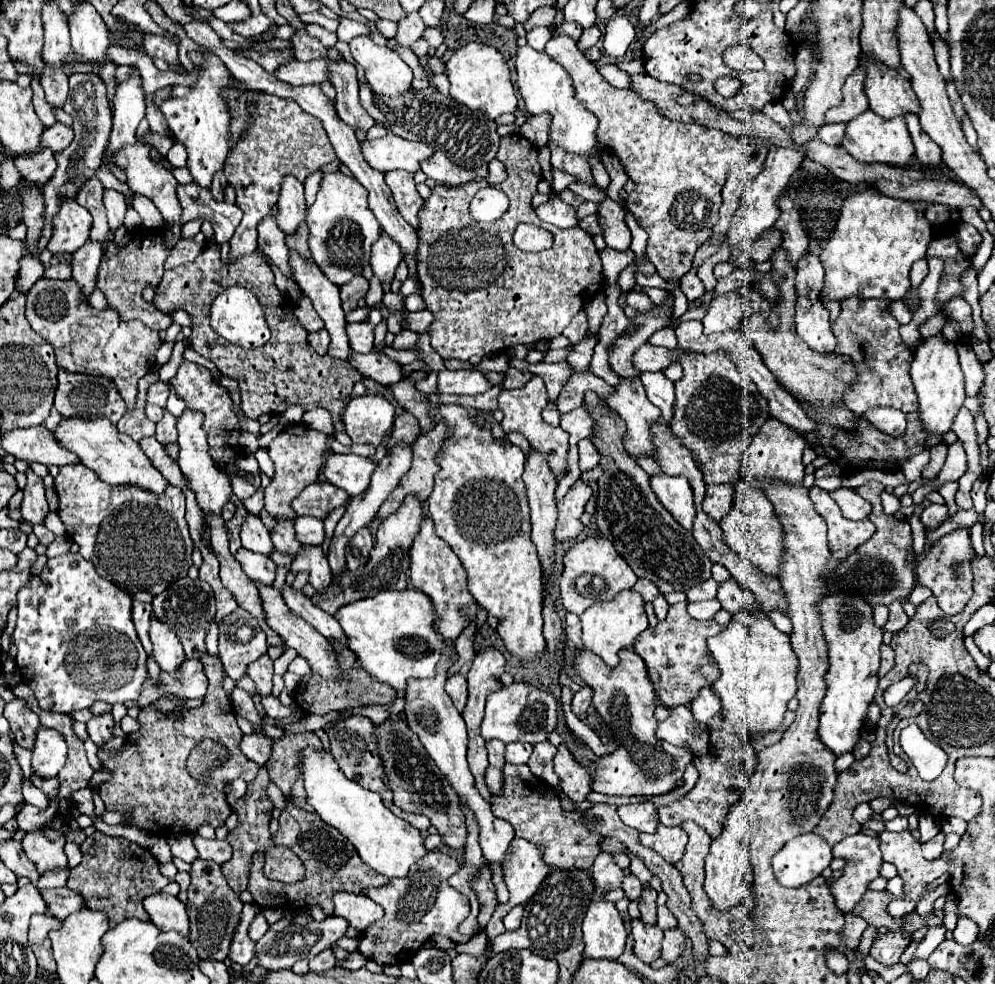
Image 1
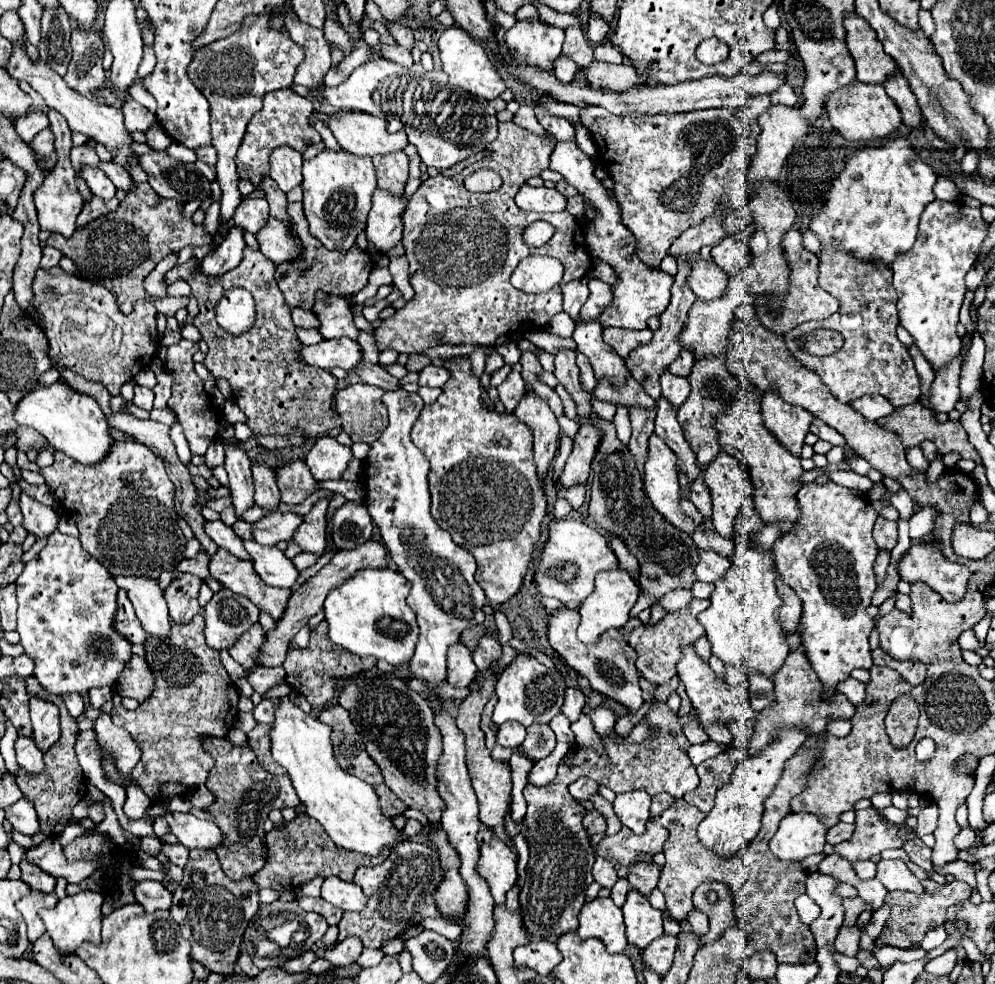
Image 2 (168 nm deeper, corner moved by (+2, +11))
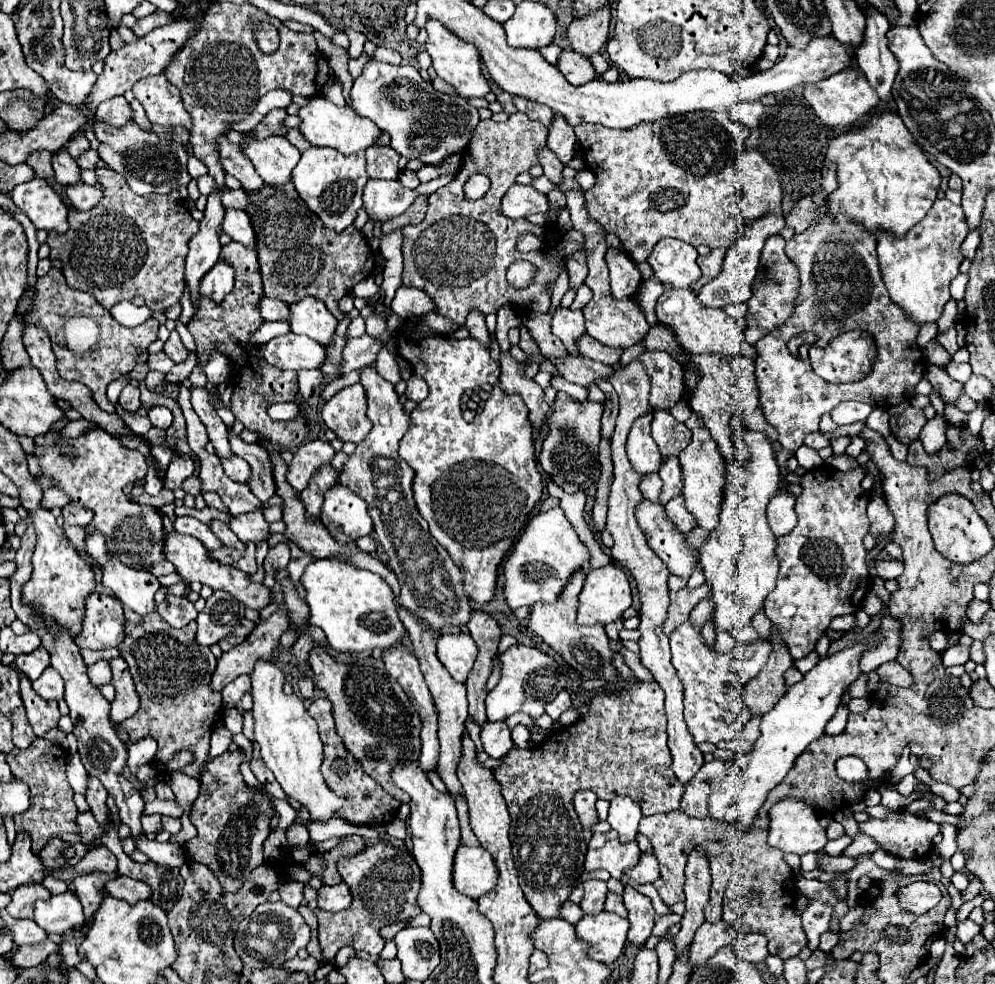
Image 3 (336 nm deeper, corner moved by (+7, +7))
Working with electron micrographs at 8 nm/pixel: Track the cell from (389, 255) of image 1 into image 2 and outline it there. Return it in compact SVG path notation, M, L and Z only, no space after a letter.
M376 190L372 196L372 210L368 214L366 238L368 244L378 252L386 254L402 240L402 220L400 214L406 208L404 196L388 196L384 190Z

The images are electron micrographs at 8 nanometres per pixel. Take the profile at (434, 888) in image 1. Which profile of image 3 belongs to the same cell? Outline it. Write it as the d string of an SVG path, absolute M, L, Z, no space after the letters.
M377 842L363 852L337 860L337 870L349 886L353 902L343 912L315 912L319 918L319 940L325 960L333 960L335 952L343 946L365 950L377 956L383 950L379 928L397 920L415 918L421 910L417 906L417 892L421 886L421 870L407 850Z

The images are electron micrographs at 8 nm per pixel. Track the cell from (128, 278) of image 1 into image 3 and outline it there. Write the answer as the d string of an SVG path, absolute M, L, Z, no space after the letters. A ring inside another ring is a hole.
M35 152L35 156L27 158L27 164L33 168L35 178L45 178L51 188L59 192L65 206L71 206L67 216L69 230L65 234L49 232L47 236L47 244L51 248L49 258L61 260L63 274L71 288L91 292L103 308L111 308L119 300L143 296L149 310L165 312L181 300L185 290L183 260L187 256L189 240L199 232L199 222L191 218L187 204L177 190L171 190L169 194L139 196L131 192L123 176L109 168L97 168L95 176L101 184L103 198L95 208L79 212L73 208L63 186L51 172L51 152ZM81 262L103 264L101 270L105 272L101 274L105 276L105 282L99 284L91 272L81 272Z

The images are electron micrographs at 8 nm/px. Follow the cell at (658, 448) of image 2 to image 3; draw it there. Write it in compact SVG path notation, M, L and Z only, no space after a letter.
M653 412L639 416L633 422L627 442L625 442L629 462L639 474L659 472L661 468L661 456L659 456L655 440L651 438L651 422L653 422Z

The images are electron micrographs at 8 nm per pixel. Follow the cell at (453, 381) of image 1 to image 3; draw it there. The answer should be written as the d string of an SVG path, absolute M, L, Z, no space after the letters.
M411 376L411 380L407 382L407 390L405 396L413 402L421 402L427 398L427 382L419 380L419 376Z

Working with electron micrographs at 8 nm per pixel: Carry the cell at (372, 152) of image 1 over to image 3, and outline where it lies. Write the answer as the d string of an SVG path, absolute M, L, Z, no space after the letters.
M313 96L309 100L309 104L299 108L297 116L301 118L299 132L307 142L311 142L313 146L335 148L341 154L355 154L359 150L367 150L369 146L377 144L377 138L381 134L381 130L375 128L375 124L371 124L371 120L355 114L353 108L349 108L349 106L339 108L333 102L325 100L323 96Z

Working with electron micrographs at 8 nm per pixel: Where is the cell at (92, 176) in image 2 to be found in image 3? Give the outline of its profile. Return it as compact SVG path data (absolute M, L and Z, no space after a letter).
M59 148L57 152L51 154L51 164L55 170L55 180L59 180L59 184L67 186L79 182L79 166L65 148Z

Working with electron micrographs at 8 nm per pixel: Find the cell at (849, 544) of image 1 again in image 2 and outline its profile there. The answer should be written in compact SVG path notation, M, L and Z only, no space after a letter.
M832 480L824 484L802 484L798 502L802 510L800 528L780 536L772 554L784 582L802 600L800 638L824 686L822 700L832 700L838 684L848 680L852 670L872 668L868 636L874 628L874 618L866 614L866 608L872 604L876 592L872 564L878 550L872 538L872 526L878 512L866 496L862 500L854 496L850 488Z

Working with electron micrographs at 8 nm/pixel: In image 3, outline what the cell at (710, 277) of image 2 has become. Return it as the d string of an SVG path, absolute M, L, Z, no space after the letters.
M675 238L659 240L649 254L647 264L653 268L657 280L673 284L673 288L691 288L701 274L697 266L697 250Z

